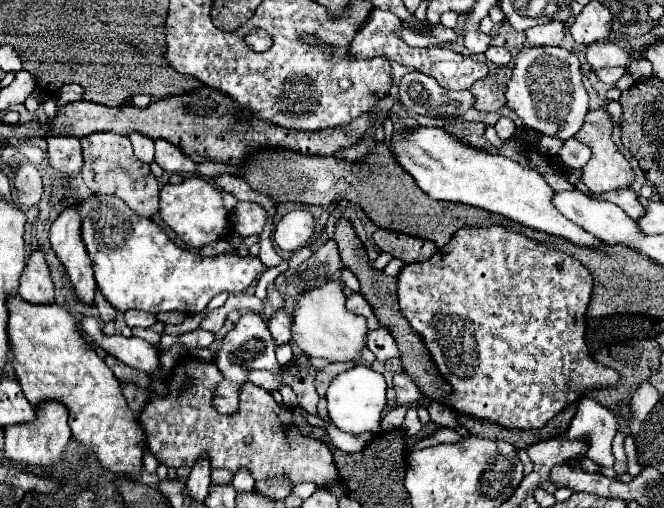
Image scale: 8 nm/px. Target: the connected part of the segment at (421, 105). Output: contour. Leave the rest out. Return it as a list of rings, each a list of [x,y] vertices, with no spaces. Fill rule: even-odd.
[[[409,72],[401,78],[399,100],[411,114],[435,118],[437,124],[453,124],[475,104],[471,90],[445,90],[435,78],[421,72]]]

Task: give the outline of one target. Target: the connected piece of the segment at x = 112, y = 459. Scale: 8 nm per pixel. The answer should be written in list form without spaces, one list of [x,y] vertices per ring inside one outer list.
[[[13,296],[9,302],[9,342],[13,348],[13,366],[17,380],[21,384],[23,394],[27,396],[33,408],[39,408],[45,400],[57,400],[69,410],[69,426],[73,430],[73,438],[87,448],[87,454],[93,456],[103,470],[113,474],[123,474],[129,478],[137,478],[143,468],[143,430],[129,410],[119,380],[107,368],[107,364],[95,354],[93,348],[87,346],[83,334],[77,328],[77,320],[61,306],[33,306],[27,304],[21,296]]]

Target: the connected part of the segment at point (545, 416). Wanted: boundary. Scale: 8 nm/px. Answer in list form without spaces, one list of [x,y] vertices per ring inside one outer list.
[[[465,226],[453,234],[445,250],[435,252],[425,262],[407,264],[397,276],[401,314],[423,338],[433,364],[453,388],[445,404],[459,414],[489,420],[509,430],[543,428],[547,420],[585,392],[619,382],[615,370],[591,358],[583,338],[591,290],[593,278],[577,260],[503,226]]]

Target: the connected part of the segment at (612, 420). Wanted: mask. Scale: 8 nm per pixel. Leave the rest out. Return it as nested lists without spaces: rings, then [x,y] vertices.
[[[583,398],[577,406],[577,412],[569,428],[559,436],[565,440],[585,440],[589,450],[587,458],[600,467],[612,467],[615,457],[612,453],[612,441],[617,432],[619,420],[615,414],[591,398]]]

